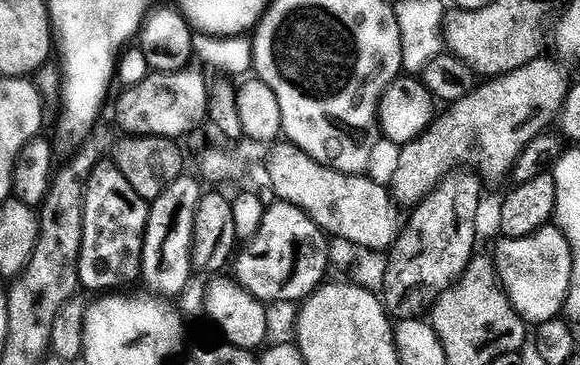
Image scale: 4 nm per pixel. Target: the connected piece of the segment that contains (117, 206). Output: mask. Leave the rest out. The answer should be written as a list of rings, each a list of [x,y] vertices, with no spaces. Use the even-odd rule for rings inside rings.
[[[100,163],[87,179],[83,196],[83,234],[79,251],[79,283],[85,290],[119,291],[126,281],[140,276],[143,239],[147,220],[150,218],[149,203],[133,191],[125,175],[117,171],[114,163]]]

